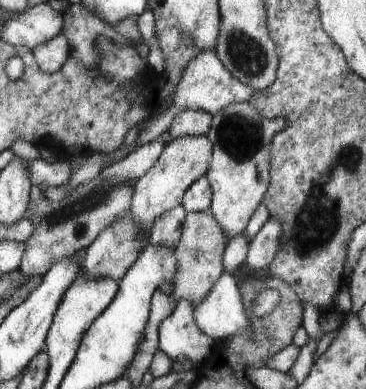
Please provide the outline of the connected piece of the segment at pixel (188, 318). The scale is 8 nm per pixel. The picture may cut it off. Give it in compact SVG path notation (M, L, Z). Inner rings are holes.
M180 299L170 317L167 317L158 326L159 347L172 361L192 361L198 368L213 351L214 340L209 338L194 321L193 303Z

